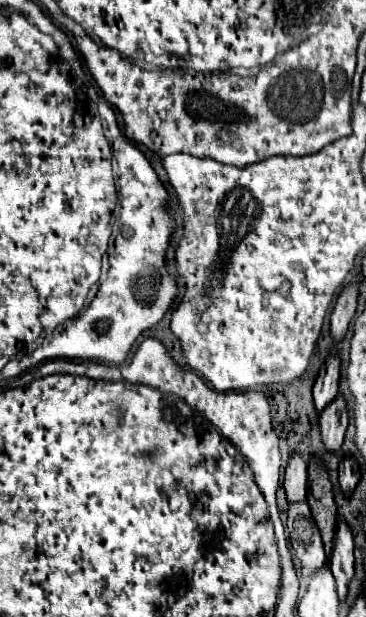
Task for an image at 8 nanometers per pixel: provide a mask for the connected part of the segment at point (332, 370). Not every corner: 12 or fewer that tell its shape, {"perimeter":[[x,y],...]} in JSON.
{"perimeter":[[330,358],[314,384],[318,416],[338,394],[340,360]]}

